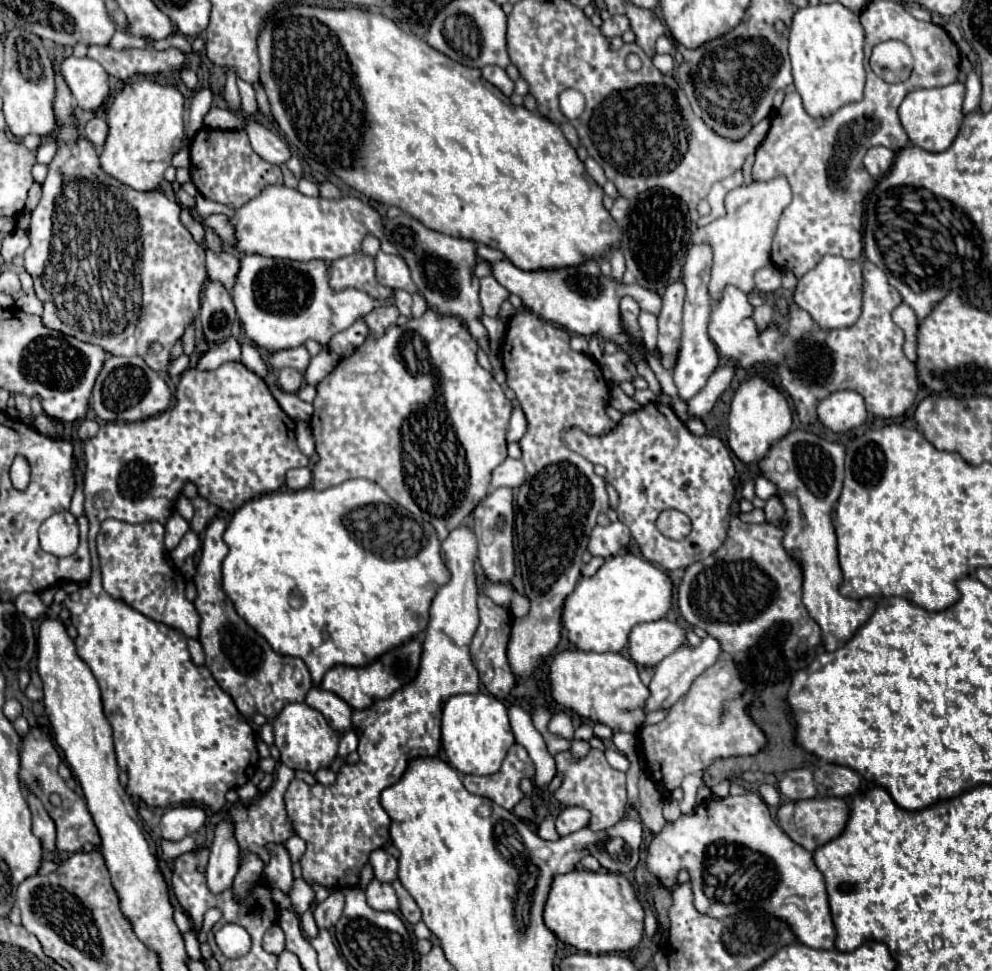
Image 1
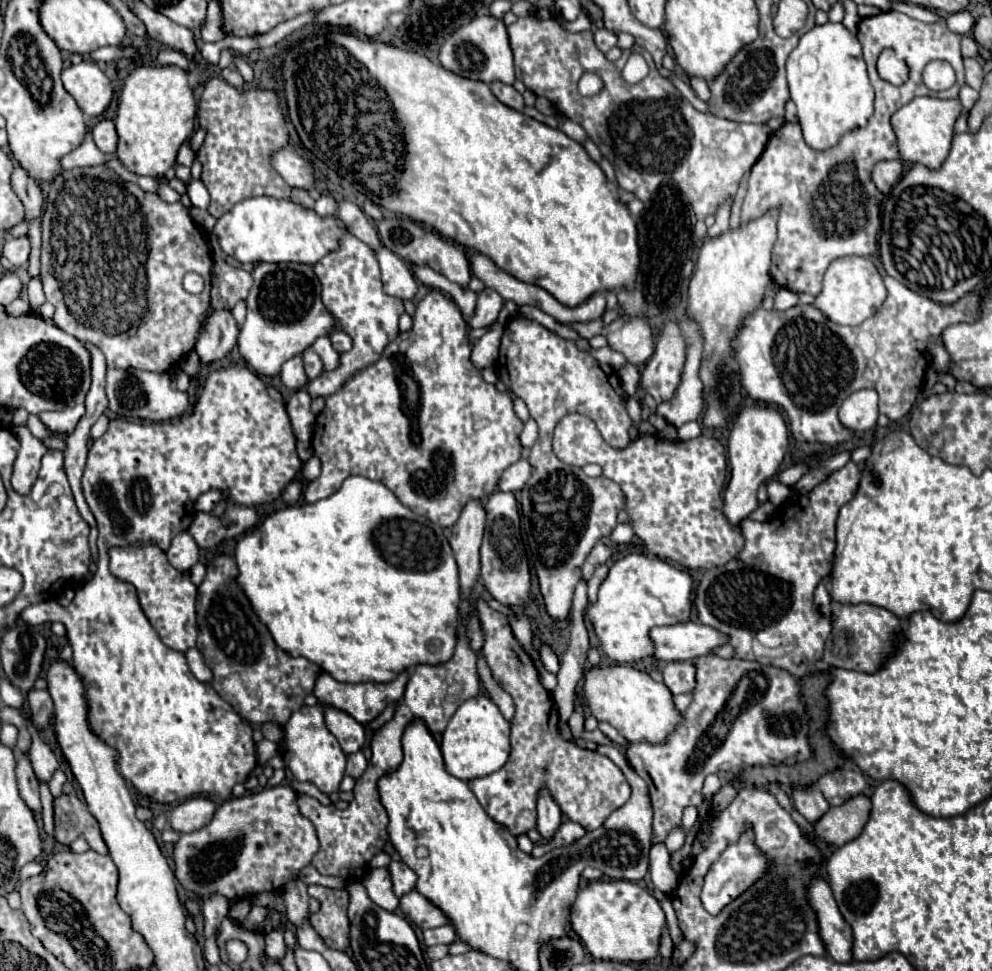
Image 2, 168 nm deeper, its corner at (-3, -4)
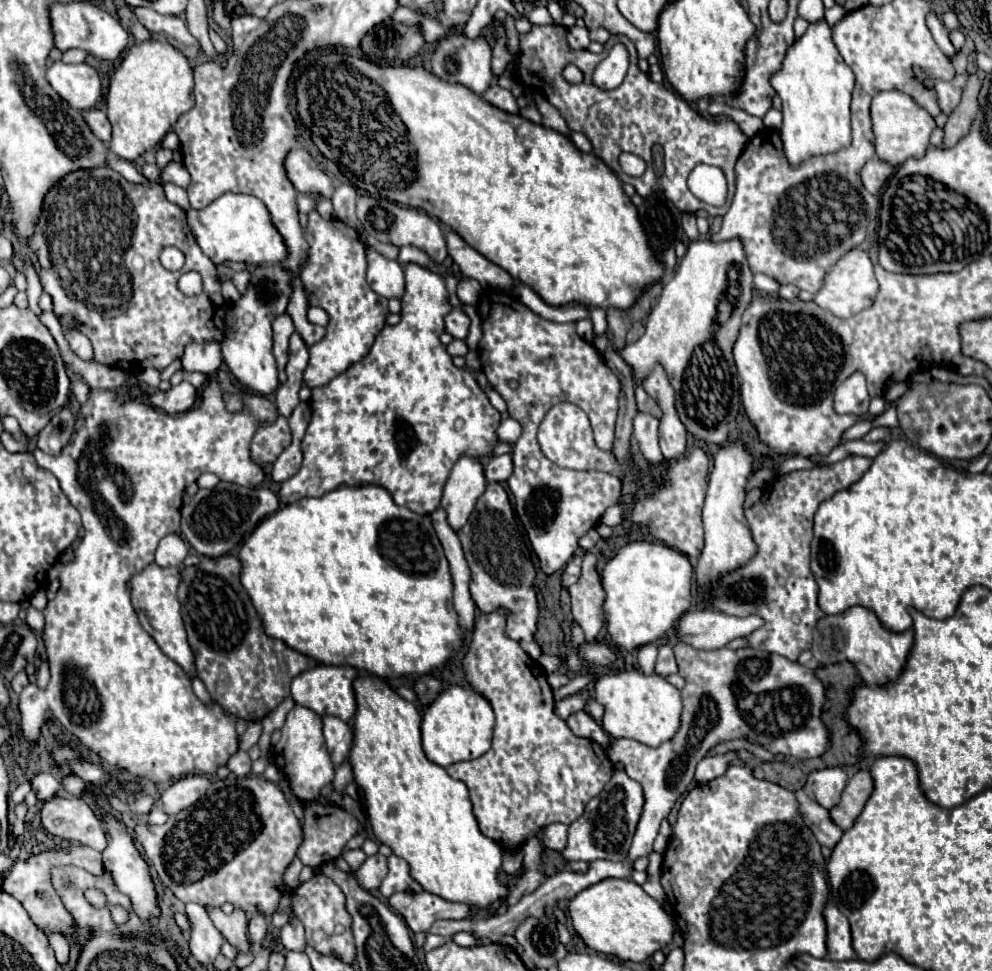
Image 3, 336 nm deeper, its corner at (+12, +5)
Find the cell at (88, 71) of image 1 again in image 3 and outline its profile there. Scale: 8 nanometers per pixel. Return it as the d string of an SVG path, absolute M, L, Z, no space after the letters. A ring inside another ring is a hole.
M56 61L46 71L46 81L74 109L92 109L102 95L102 83L94 67L88 63L68 65Z

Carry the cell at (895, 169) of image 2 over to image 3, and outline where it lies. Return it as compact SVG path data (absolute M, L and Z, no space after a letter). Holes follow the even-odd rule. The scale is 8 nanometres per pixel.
M870 159L870 161L862 167L862 173L860 173L864 187L866 187L872 195L876 195L876 193L882 189L882 185L884 185L892 175L894 175L894 167L888 165L888 163L884 163L884 161L880 161L880 159Z

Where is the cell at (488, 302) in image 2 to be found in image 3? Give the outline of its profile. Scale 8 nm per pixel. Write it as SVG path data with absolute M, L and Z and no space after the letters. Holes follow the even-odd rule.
M452 309L452 311L446 315L446 331L448 331L454 339L466 339L468 327L470 327L470 319L468 319L466 313L462 313L462 309Z

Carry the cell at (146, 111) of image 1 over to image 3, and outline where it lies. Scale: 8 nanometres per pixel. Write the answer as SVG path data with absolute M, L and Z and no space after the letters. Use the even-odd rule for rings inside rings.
M148 39L130 47L116 69L106 97L108 119L112 121L110 151L126 161L136 161L144 151L162 143L182 113L194 107L192 65L168 41Z

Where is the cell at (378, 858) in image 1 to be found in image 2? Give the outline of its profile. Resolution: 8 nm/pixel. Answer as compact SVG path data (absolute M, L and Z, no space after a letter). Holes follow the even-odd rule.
M391 862L389 864L389 874L391 874L391 880L393 880L393 892L399 898L415 888L417 874L409 866L405 866L403 862Z

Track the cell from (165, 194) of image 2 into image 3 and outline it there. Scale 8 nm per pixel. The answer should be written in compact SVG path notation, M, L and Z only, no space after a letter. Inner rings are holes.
M110 157L108 159L108 165L112 167L112 169L116 169L118 173L122 173L122 177L126 179L126 181L132 181L132 183L144 183L144 185L150 185L150 181L132 165L132 163L128 163L128 161L122 161L122 159L116 159L116 157Z

